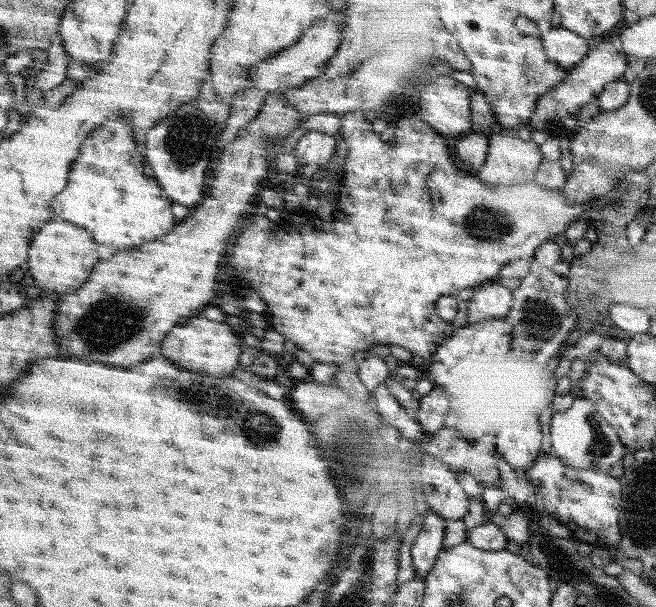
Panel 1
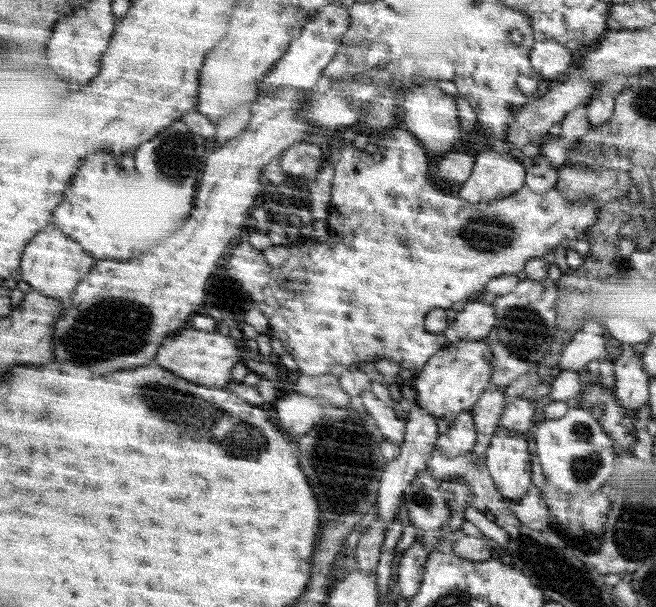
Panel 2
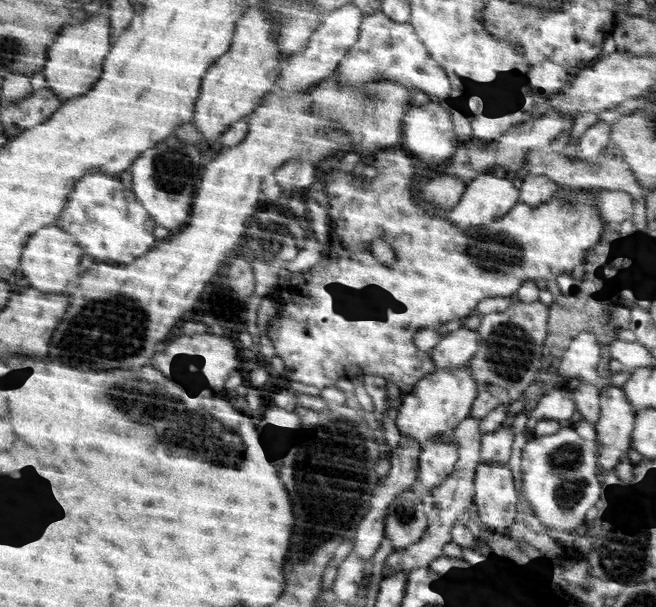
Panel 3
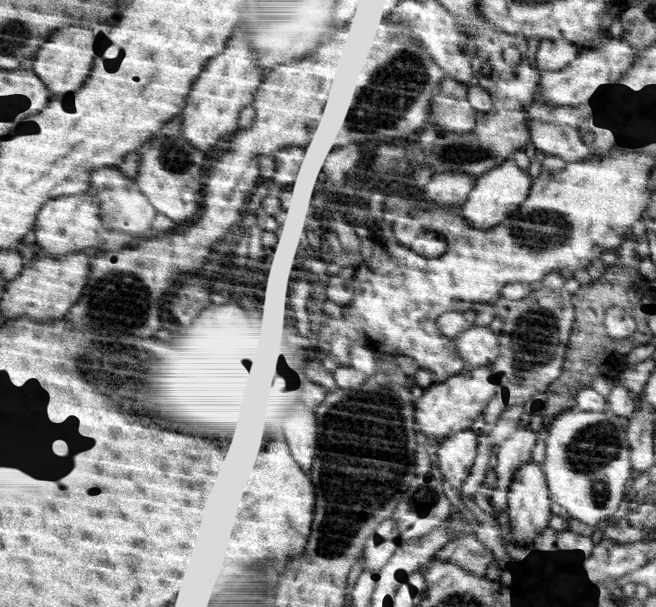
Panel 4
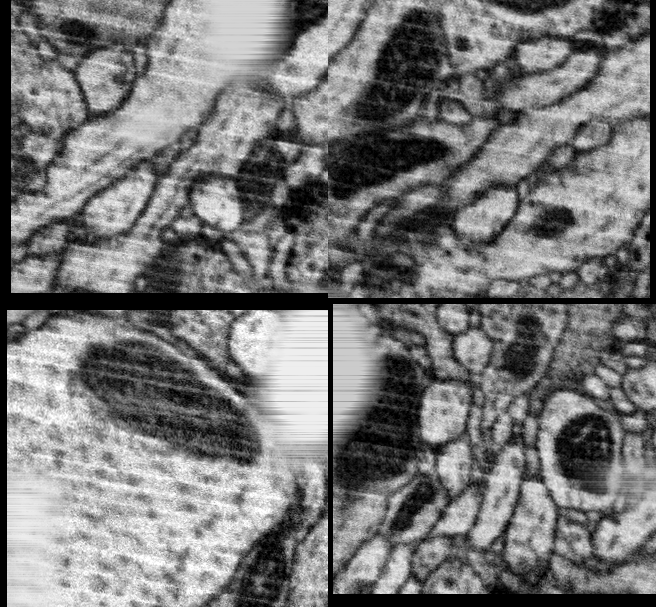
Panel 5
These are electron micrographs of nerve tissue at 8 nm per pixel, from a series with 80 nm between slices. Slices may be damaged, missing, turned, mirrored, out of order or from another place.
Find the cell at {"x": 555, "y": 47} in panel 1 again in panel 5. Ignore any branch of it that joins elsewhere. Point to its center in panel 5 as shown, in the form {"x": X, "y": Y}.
{"x": 547, "y": 54}

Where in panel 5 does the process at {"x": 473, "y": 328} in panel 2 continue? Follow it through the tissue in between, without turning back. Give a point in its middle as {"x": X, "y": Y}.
{"x": 473, "y": 348}

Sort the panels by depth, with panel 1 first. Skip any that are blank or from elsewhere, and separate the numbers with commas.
1, 2, 3, 4, 5

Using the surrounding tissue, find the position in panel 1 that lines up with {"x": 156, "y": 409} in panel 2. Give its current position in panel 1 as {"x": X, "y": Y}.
{"x": 166, "y": 397}

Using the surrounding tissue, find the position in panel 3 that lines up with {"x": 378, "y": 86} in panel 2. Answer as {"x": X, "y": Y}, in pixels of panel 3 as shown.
{"x": 378, "y": 99}

